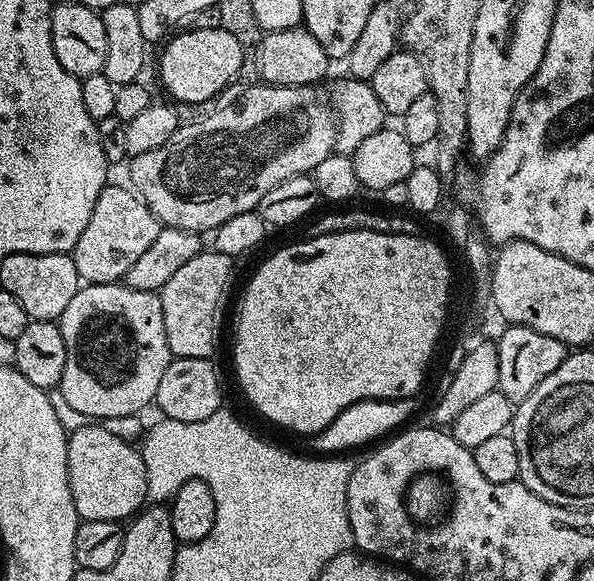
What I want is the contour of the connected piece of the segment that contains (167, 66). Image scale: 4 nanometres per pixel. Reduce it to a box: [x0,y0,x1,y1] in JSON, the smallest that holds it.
[160,26,244,104]

